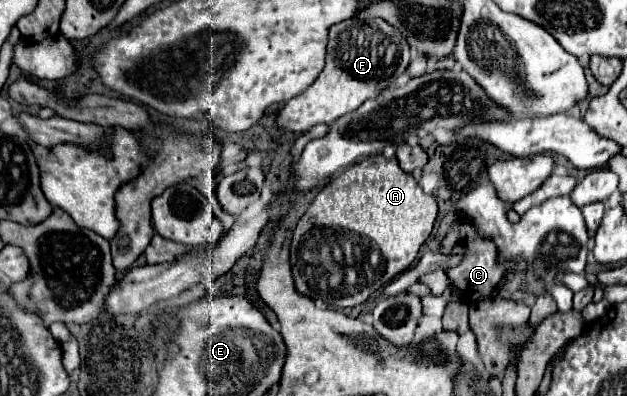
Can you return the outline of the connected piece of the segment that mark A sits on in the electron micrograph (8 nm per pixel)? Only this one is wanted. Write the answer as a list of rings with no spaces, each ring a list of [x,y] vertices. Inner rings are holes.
[[[401,145],[397,159],[369,155],[335,175],[315,195],[291,239],[291,251],[299,251],[297,263],[293,263],[299,293],[331,309],[355,307],[411,267],[437,217],[435,197],[423,193],[411,175],[413,169],[425,167],[425,163],[423,147]],[[329,255],[333,267],[327,269],[325,257],[329,259]]]

